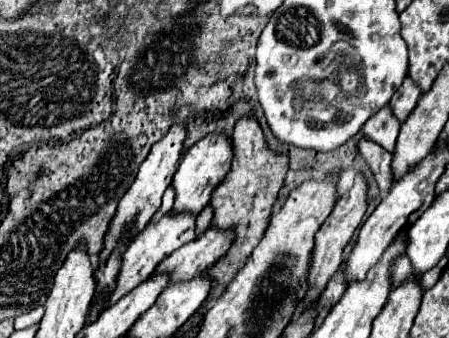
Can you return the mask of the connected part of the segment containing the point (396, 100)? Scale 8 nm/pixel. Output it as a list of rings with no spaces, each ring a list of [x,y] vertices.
[[[407,77],[403,81],[403,85],[397,89],[391,103],[389,103],[393,115],[399,119],[399,123],[403,123],[411,115],[411,111],[415,109],[419,97],[421,97],[421,89]]]

